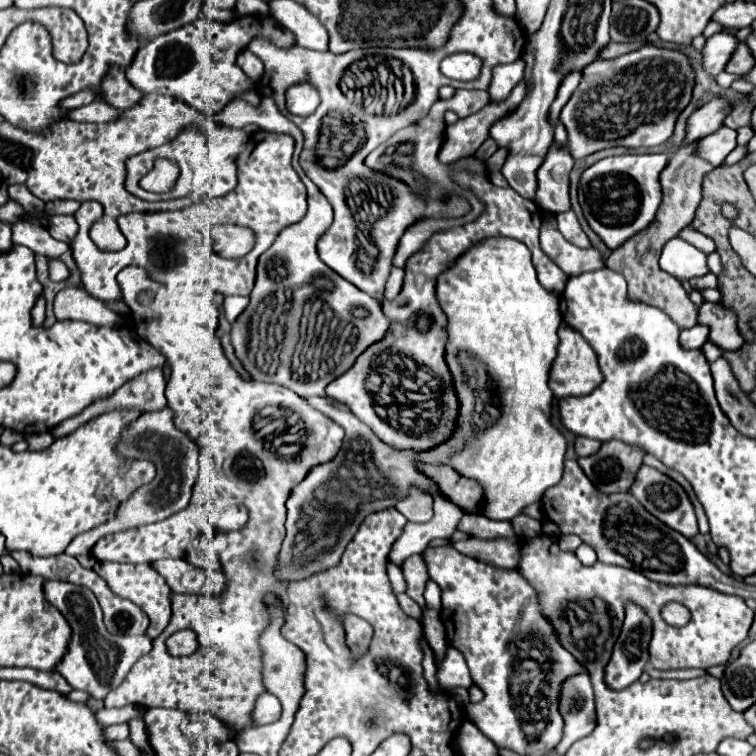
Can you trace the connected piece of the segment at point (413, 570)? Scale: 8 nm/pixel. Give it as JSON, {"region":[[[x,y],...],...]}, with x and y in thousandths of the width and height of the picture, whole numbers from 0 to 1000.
{"region":[[[542,735],[534,749],[532,749],[532,757],[534,757],[534,765],[537,765],[537,772],[540,772],[540,780],[537,786],[542,791],[548,791],[553,796],[558,808],[563,807],[563,796],[561,792],[561,775],[563,775],[563,749],[561,749],[561,741],[558,735]]]}

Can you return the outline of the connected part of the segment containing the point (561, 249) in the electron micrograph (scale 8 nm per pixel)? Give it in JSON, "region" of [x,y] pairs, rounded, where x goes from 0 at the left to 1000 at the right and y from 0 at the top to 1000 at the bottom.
{"region":[[[728,280],[714,302],[714,325],[722,333],[722,339],[746,357],[749,365],[763,365],[770,360],[794,357],[802,352],[794,331],[783,325],[770,331],[754,323],[737,302],[735,283]]]}

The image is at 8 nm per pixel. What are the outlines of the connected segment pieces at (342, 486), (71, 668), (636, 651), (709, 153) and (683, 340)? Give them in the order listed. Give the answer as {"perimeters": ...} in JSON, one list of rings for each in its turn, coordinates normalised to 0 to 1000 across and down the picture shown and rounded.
{"perimeters":[[[[407,526],[405,532],[455,566],[460,579],[460,598],[447,598],[439,611],[418,616],[418,622],[413,622],[386,648],[378,664],[378,712],[373,717],[362,757],[370,770],[402,767],[418,757],[444,749],[455,722],[474,704],[479,688],[492,677],[524,669],[529,661],[534,661],[534,656],[540,656],[540,643],[550,640],[563,651],[579,651],[577,640],[550,619],[550,603],[545,598],[526,598],[508,587],[460,540],[444,540],[429,526]]],[[[61,767],[58,770],[58,786],[69,802],[74,802],[82,815],[90,820],[93,831],[98,835],[82,876],[74,881],[74,889],[79,889],[90,905],[101,913],[114,913],[122,923],[135,926],[146,907],[153,907],[153,902],[161,902],[164,894],[172,889],[175,878],[196,865],[201,860],[201,847],[196,841],[148,841],[138,831],[135,823],[135,807],[122,788],[122,783],[111,775],[101,775],[93,770],[79,767]]],[[[828,799],[828,817],[815,847],[810,873],[802,881],[802,905],[825,913],[847,897],[857,878],[857,852],[862,847],[862,820],[844,799]]],[[[955,167],[950,175],[926,185],[923,206],[929,206],[944,220],[952,220],[971,196],[974,196],[974,172]]],[[[921,429],[918,434],[902,437],[902,442],[899,442],[899,455],[910,463],[929,460],[934,450],[937,450],[937,431],[926,431],[926,429]]]]}

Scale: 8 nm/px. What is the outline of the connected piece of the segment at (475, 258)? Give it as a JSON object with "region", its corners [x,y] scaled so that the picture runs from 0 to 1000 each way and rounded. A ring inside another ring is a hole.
{"region":[[[643,315],[635,323],[624,325],[614,339],[606,341],[603,352],[598,352],[587,362],[582,362],[577,392],[579,392],[582,407],[593,418],[593,444],[595,447],[593,447],[593,455],[590,455],[590,468],[593,468],[593,484],[595,484],[598,497],[601,497],[603,519],[608,521],[606,524],[608,526],[608,553],[606,553],[606,566],[603,566],[601,577],[590,587],[585,587],[582,593],[574,593],[574,595],[558,601],[556,606],[561,611],[569,611],[569,614],[582,614],[582,611],[595,614],[603,622],[611,622],[611,630],[632,635],[640,643],[640,653],[643,653],[643,667],[638,669],[638,680],[651,685],[651,688],[675,688],[675,685],[690,680],[696,669],[709,667],[722,646],[738,640],[741,632],[743,632],[743,622],[746,622],[746,601],[749,601],[751,585],[749,585],[746,574],[735,563],[730,563],[730,558],[728,558],[733,521],[730,521],[730,516],[725,511],[728,484],[730,484],[730,479],[735,474],[738,455],[741,455],[741,447],[738,447],[738,431],[743,426],[739,411],[741,397],[712,373],[709,357],[706,357],[704,347],[701,347],[701,331],[690,320],[683,320],[683,317],[675,317],[675,315]],[[624,479],[632,479],[635,484],[630,487],[630,484],[624,484]]]}

